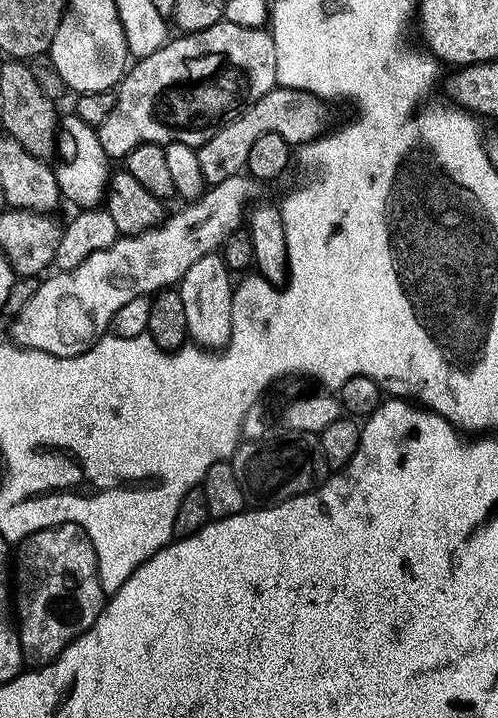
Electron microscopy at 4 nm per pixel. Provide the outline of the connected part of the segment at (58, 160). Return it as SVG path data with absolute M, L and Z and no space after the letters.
M75 114L61 115L56 133L56 149L54 153L54 171L58 190L65 201L77 204L77 209L97 207L105 199L110 175L110 158L106 150L102 150L99 131L88 125Z

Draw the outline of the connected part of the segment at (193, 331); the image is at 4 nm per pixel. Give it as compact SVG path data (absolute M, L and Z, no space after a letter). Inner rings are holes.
M220 254L203 256L188 270L178 282L177 292L185 307L187 332L189 339L206 350L219 350L228 344L232 333L232 294L234 280L230 269Z

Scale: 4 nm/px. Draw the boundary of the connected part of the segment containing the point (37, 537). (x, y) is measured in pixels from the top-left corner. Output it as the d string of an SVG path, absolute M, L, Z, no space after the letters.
M64 523L43 528L25 537L17 548L18 556L14 558L14 608L18 610L16 625L20 637L20 653L29 665L43 666L60 656L64 647L87 628L94 626L106 603L106 593L98 578L94 546L77 524Z

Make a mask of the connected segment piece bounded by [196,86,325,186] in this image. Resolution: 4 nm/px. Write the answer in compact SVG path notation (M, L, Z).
M272 88L265 96L258 98L258 102L240 111L233 120L224 121L205 144L196 148L205 185L226 182L226 178L243 173L250 158L250 146L254 146L256 139L262 138L262 134L267 132L282 134L282 138L286 138L290 146L312 143L325 131L323 107L325 105L308 92L297 88Z

